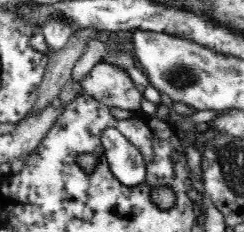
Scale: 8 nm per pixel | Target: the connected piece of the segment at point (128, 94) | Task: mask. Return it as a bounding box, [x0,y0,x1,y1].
[78,64,144,113]

